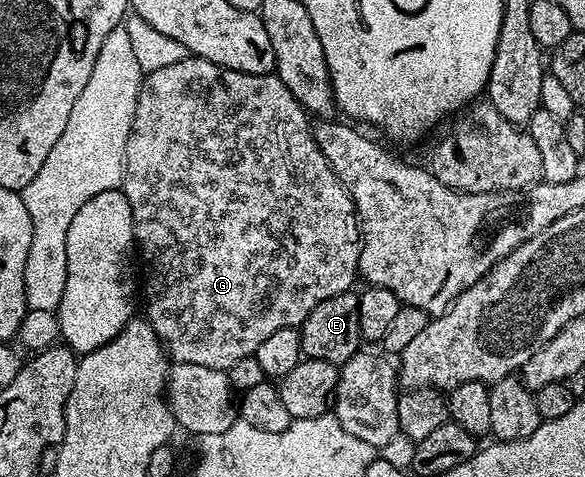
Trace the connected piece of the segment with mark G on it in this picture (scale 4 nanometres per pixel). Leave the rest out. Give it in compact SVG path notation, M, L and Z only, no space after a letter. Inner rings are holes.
M187 57L176 62L174 65L167 65L162 69L149 72L143 78L142 88L136 101L136 113L132 121L132 129L128 133L128 141L126 142L126 160L122 166L122 185L120 189L128 197L128 205L132 205L132 221L134 222L136 247L140 252L141 262L142 259L146 262L146 312L144 312L144 315L158 335L162 346L166 348L169 358L174 363L208 365L208 369L229 372L230 367L236 365L236 361L244 361L244 357L254 355L256 349L260 349L261 343L270 334L276 333L276 329L301 328L302 322L308 317L308 313L312 313L312 309L316 309L316 305L320 305L320 301L328 301L328 297L336 297L355 286L353 283L354 279L357 280L359 278L358 262L360 261L360 249L362 248L362 231L358 228L358 212L354 210L352 197L346 192L344 185L336 177L332 165L328 165L324 153L320 153L315 132L312 130L312 123L310 127L309 121L311 122L308 118L307 110L298 103L296 97L289 91L288 86L284 85L284 81L278 79L278 76L274 73L269 75L240 73L236 69L221 67L207 59Z

